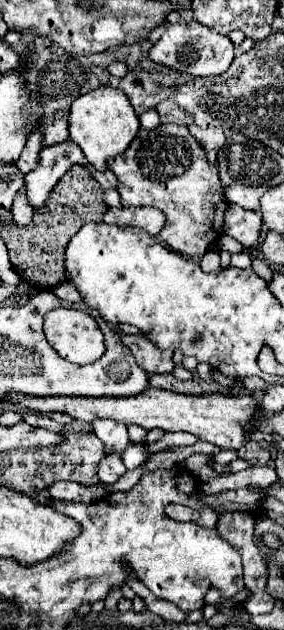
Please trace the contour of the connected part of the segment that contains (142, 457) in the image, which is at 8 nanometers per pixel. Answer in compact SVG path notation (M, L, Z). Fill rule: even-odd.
M130 442L128 448L126 448L124 454L122 454L122 462L126 464L128 470L134 470L134 468L138 468L140 464L144 464L148 456L150 456L148 446L144 446L144 444L132 444L132 442ZM138 460L140 460L140 464L138 464Z

